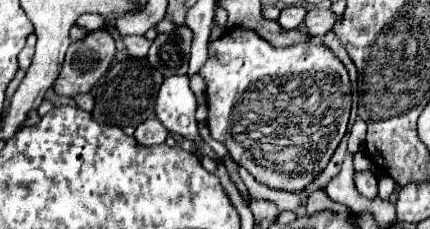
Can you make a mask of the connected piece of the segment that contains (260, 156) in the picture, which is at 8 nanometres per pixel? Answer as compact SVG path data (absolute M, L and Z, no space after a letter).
M229 29L223 37L209 41L215 55L207 55L201 75L207 79L209 135L221 141L233 161L245 167L269 189L303 191L329 163L345 135L351 109L351 83L343 63L323 43L303 43L277 49L247 29Z

